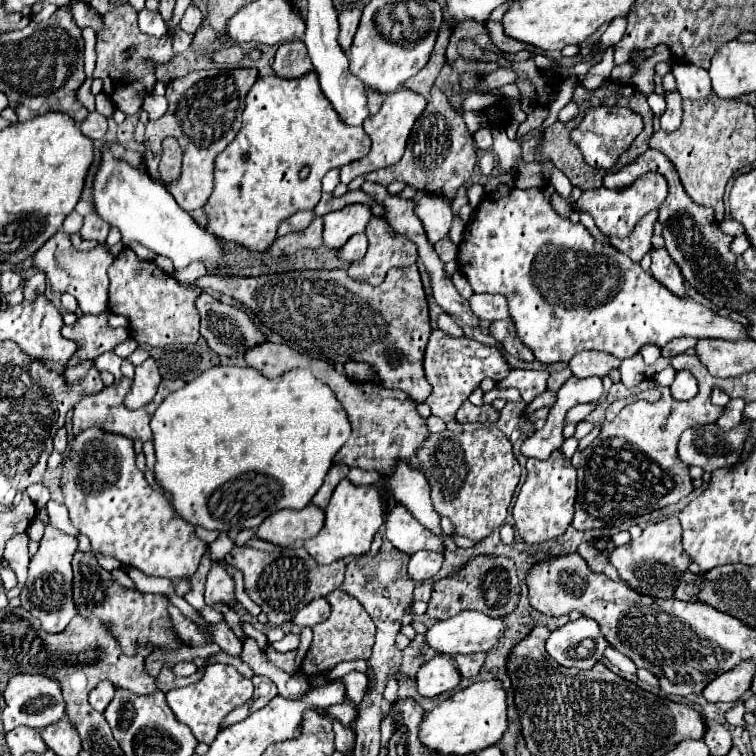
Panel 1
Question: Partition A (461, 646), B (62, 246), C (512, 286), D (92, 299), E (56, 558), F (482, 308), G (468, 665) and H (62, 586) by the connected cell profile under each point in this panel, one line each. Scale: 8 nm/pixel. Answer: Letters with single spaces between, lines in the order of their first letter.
A
B D
C
E H
F
G

